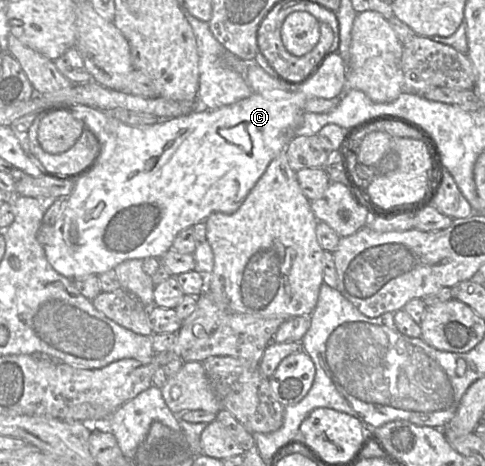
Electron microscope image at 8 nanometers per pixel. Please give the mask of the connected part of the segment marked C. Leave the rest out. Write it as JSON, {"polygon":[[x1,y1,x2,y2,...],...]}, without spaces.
{"polygon":[[335,52,326,56,321,69,308,82,301,86,289,85,297,87,297,89,291,89,291,91,270,90,263,93,252,92,247,98,215,110,198,109,183,116,161,119,156,124,149,126,128,125,98,108,81,104,73,105,74,115,82,119,99,137,102,153,95,167,74,181,74,187,68,196,64,209,51,226,51,235,47,237,47,243,43,245,48,262,59,274,74,280,88,275,100,275,129,259,144,259,147,257,160,259,168,250,172,249,172,243,180,231,199,222,204,222,212,213,223,212,230,214,235,212,263,175,270,162,284,152,288,142,296,137,294,130,300,124,300,117,305,112,306,102,310,98,332,99,338,97,344,90,345,80,346,66,340,55]]}

